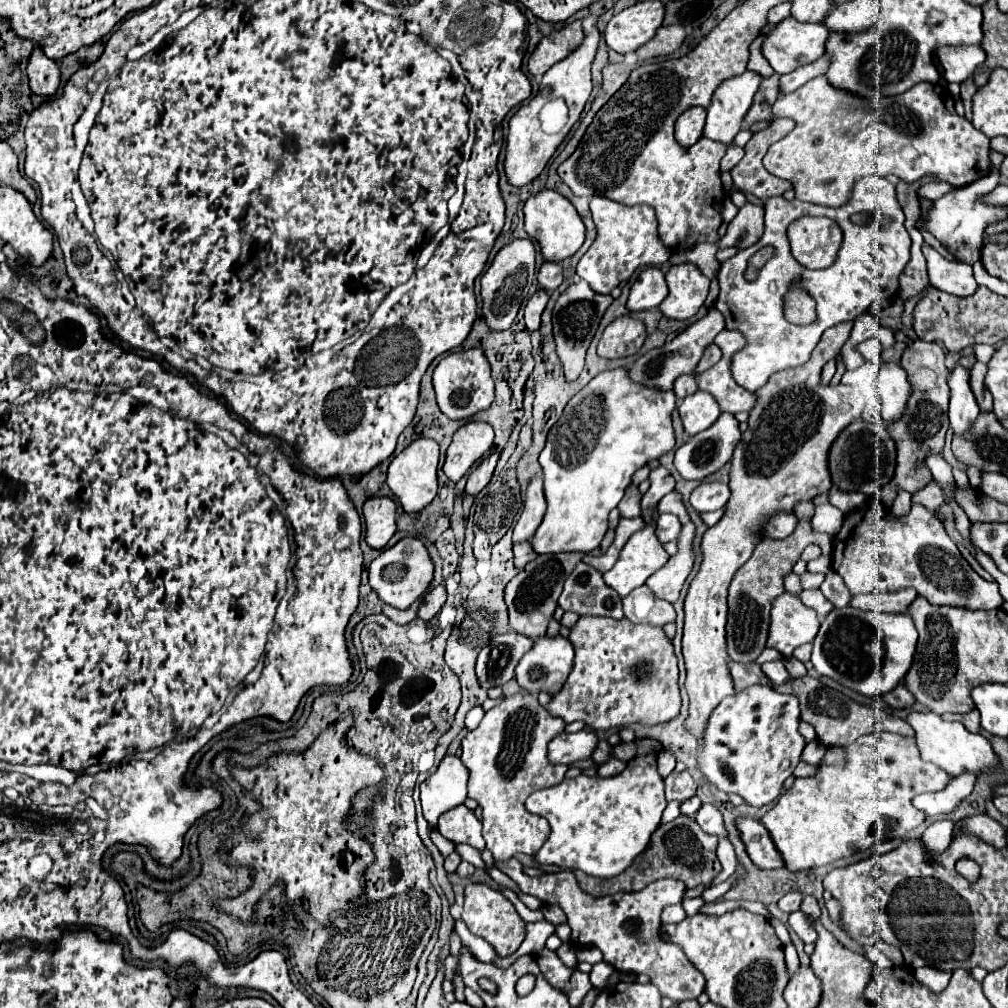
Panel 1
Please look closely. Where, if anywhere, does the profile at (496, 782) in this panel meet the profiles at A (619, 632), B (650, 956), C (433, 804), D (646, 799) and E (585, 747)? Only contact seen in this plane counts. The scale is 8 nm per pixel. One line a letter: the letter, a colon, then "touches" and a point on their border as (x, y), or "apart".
A: touches (555, 715)
B: touches (507, 860)
C: touches (468, 772)
D: touches (540, 814)
E: touches (546, 752)

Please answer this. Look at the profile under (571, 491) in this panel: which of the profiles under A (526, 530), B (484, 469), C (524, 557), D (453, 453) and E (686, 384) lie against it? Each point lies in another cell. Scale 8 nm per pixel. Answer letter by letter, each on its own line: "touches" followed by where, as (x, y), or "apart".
A: touches (545, 509)
B: apart
C: touches (533, 547)
D: apart
E: touches (675, 395)

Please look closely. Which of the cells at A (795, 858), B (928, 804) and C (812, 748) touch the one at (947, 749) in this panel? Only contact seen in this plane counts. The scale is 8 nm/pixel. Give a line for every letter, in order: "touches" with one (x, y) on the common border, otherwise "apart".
A: touches (927, 761)
B: touches (964, 772)
C: apart

